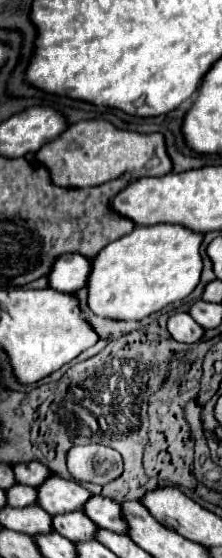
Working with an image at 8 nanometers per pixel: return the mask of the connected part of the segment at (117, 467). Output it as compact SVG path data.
M80 445L68 451L68 471L76 481L106 485L124 471L122 455L104 445Z

